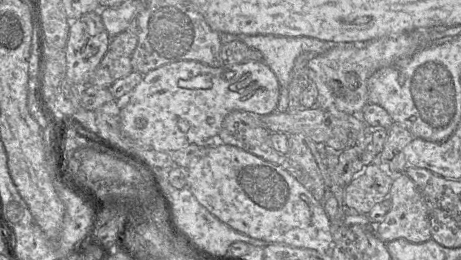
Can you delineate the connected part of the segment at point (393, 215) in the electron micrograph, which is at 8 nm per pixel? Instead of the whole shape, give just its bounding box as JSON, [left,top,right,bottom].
[375,173,430,243]

